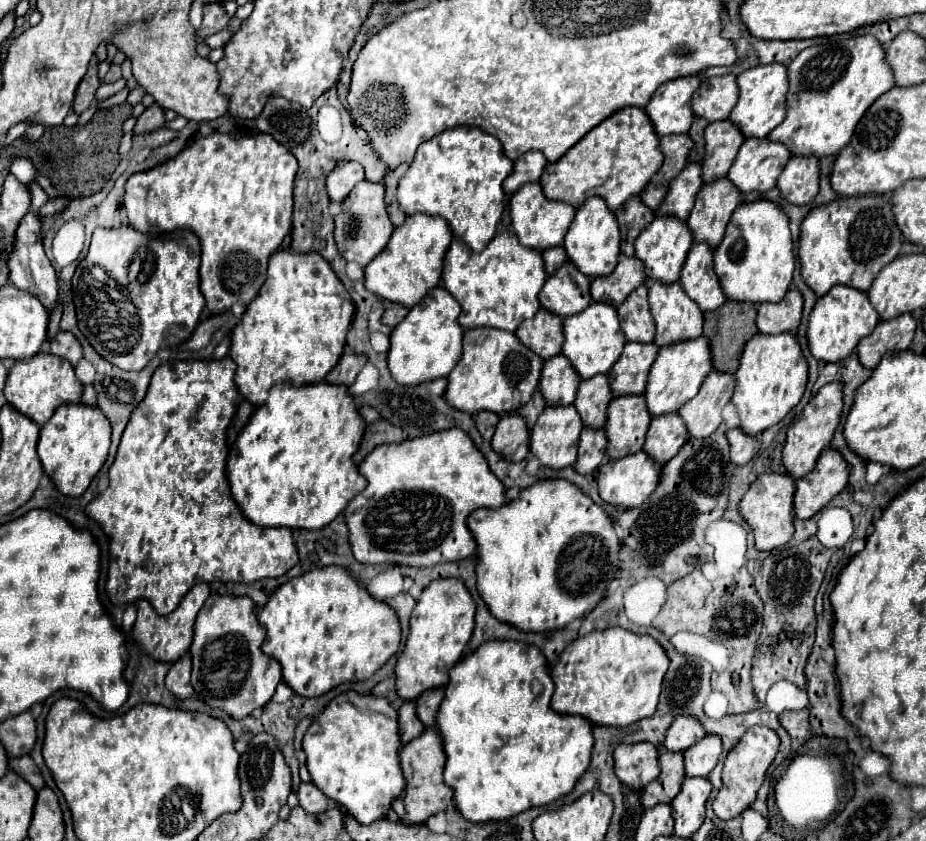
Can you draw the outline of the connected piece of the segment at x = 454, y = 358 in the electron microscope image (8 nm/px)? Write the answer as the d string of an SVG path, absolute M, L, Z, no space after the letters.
M436 286L420 304L410 308L406 318L392 330L388 348L388 368L398 384L414 386L444 378L456 366L462 352L462 328L456 324L460 306L448 290Z

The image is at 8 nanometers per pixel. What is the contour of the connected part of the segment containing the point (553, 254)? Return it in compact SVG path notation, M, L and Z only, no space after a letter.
M560 246L544 250L544 252L542 252L542 258L544 258L544 270L546 270L546 274L556 272L556 270L558 270L566 260L568 260L564 248L560 248Z

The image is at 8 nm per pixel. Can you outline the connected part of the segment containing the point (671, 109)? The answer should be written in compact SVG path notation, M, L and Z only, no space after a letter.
M686 76L660 84L660 88L652 94L652 100L644 110L658 136L688 132L694 120L690 100L696 88L700 88L700 78Z

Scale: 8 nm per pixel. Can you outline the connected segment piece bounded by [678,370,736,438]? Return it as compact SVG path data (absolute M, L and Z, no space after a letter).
M710 372L700 392L680 408L678 416L684 420L688 436L708 438L722 422L722 408L730 402L734 392L734 376L726 372Z

